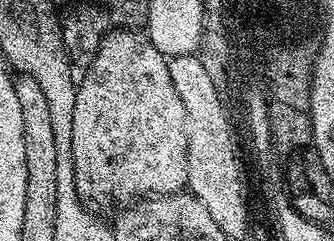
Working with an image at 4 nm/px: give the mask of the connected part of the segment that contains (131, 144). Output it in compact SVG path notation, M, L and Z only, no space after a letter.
M113 27L106 32L95 59L84 73L85 78L80 78L77 87L71 119L71 159L75 187L82 202L101 210L111 208L116 201L133 203L154 195L182 192L189 184L189 124L187 107L183 107L183 99L179 99L175 83L171 83L167 58L156 50L144 32Z

